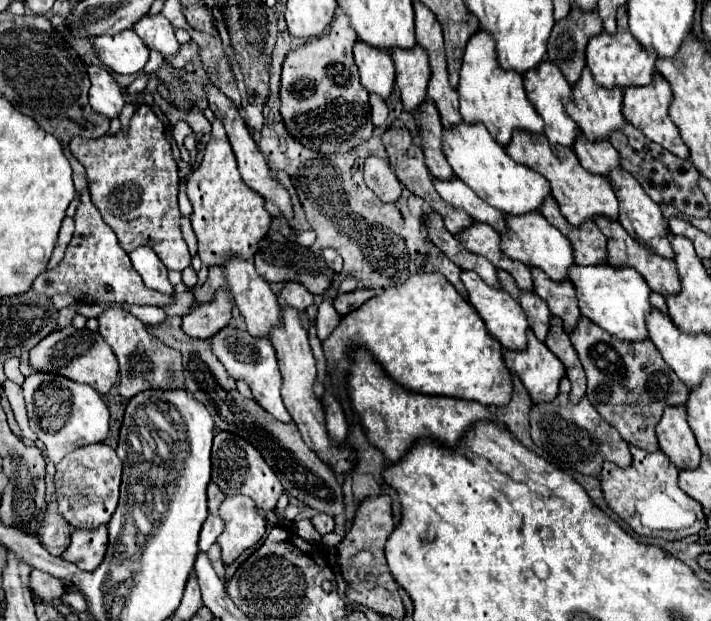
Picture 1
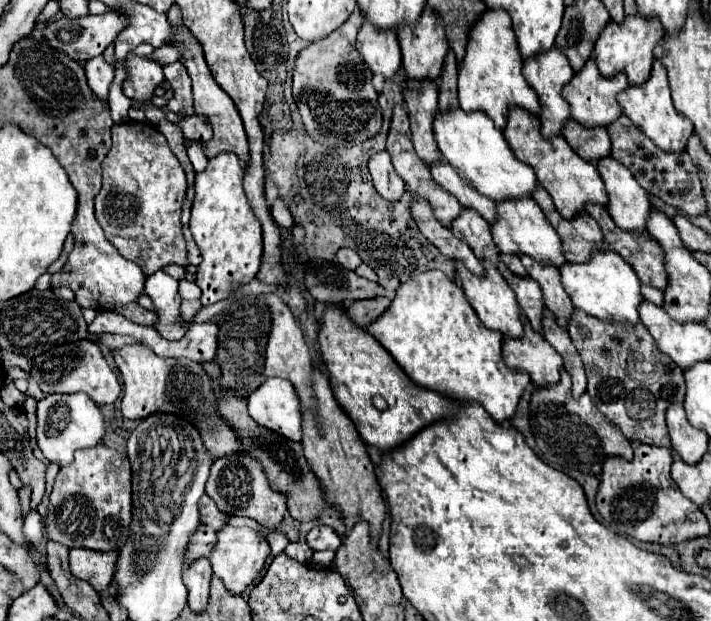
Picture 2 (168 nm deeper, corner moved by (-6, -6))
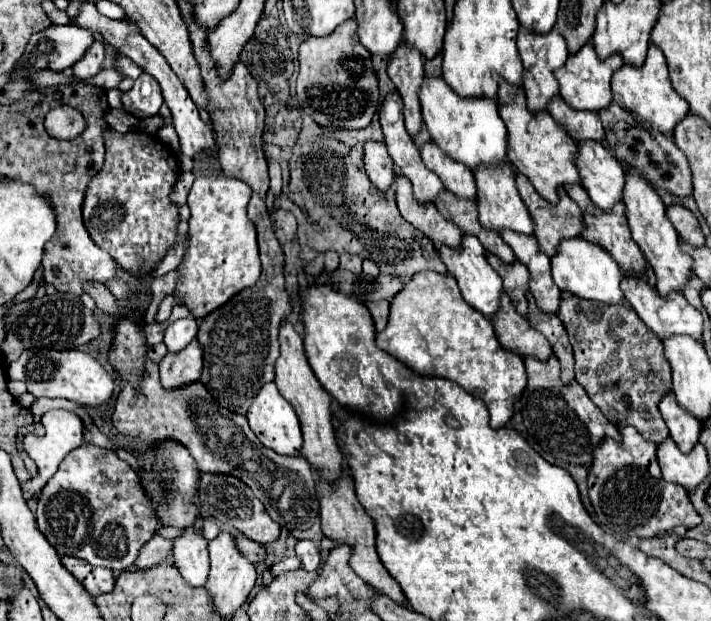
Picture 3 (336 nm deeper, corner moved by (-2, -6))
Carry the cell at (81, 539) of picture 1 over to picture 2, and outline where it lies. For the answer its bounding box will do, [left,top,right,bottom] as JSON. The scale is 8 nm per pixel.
[69,548,117,592]

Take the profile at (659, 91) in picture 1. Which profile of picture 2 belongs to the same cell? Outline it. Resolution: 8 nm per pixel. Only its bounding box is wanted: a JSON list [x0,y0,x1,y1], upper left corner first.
[617,62,693,154]

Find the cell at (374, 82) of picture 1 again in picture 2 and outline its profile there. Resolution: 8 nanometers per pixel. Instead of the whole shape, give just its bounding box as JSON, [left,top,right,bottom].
[357,22,401,80]

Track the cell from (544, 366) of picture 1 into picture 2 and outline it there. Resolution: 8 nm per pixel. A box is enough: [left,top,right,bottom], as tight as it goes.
[503,318,563,388]

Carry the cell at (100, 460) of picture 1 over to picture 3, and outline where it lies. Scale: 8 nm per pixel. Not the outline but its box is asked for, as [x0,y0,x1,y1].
[37,444,157,570]

